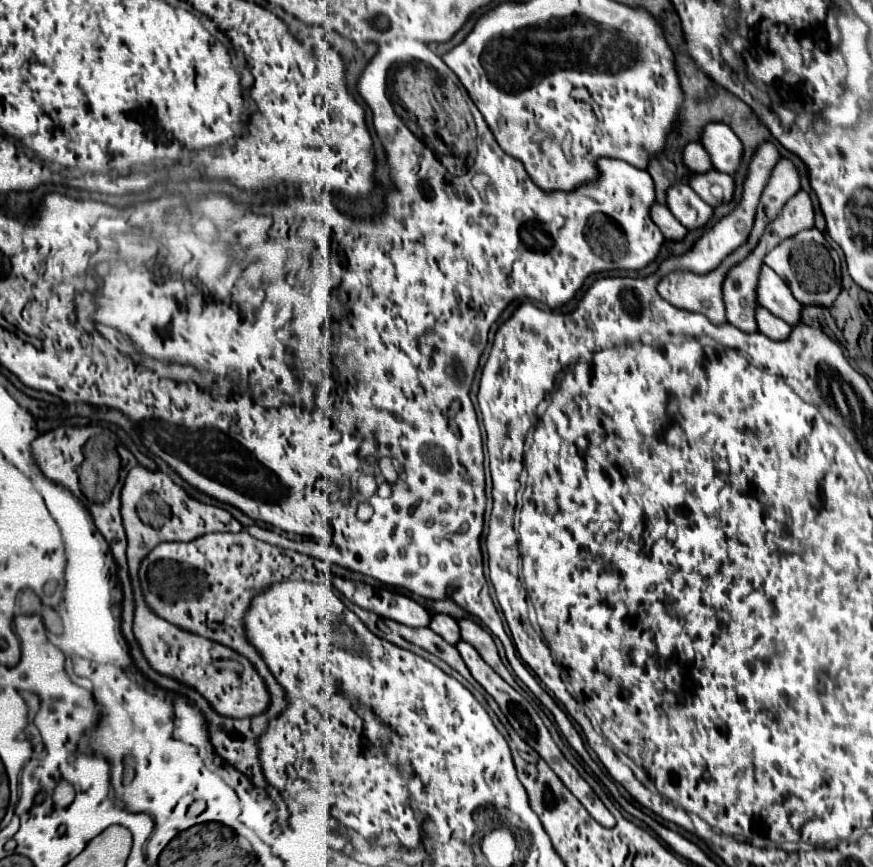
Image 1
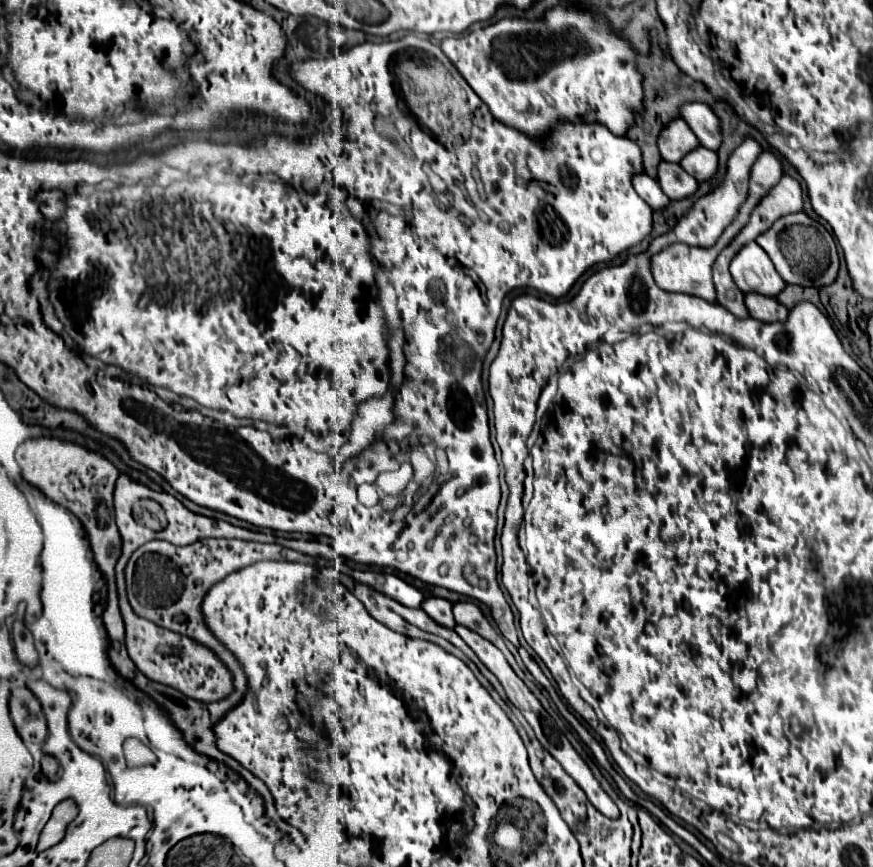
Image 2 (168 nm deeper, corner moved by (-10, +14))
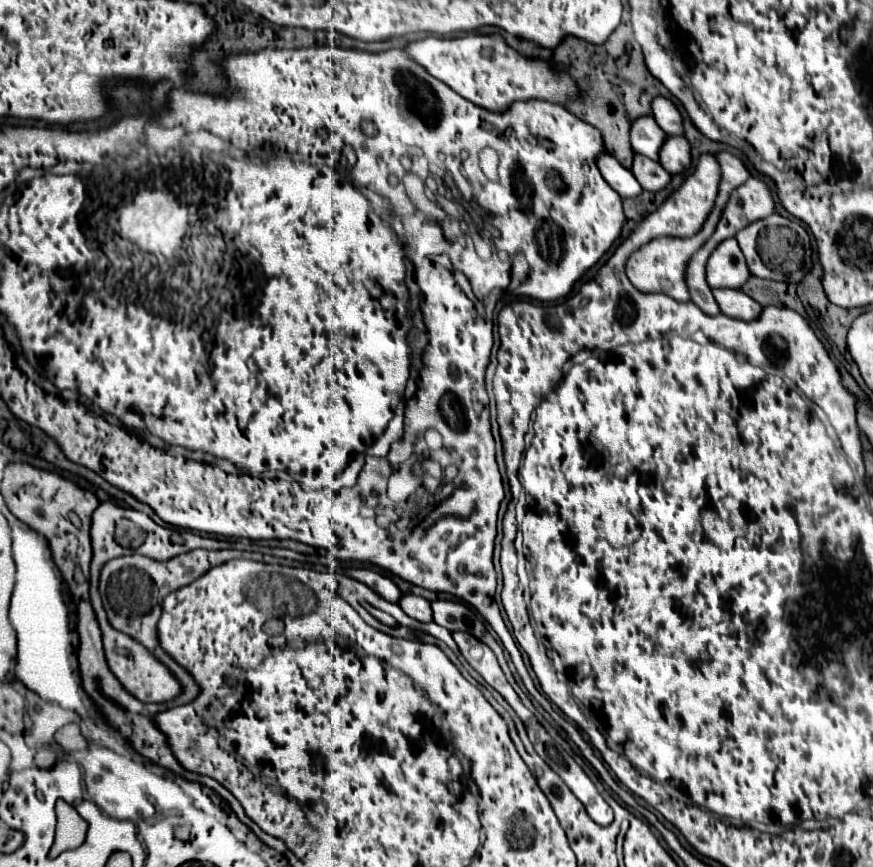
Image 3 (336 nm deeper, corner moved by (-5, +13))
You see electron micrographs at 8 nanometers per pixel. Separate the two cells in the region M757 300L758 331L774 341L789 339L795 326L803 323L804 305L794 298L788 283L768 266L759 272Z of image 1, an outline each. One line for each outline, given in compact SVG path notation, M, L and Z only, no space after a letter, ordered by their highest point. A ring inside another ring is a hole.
M768 266L761 267L758 276L757 300L761 307L795 328L803 323L804 305L794 298L788 283Z
M760 305L756 308L756 320L759 333L767 335L767 337L774 339L774 341L789 339L794 329L789 323L772 315L771 311L766 310L765 307Z

